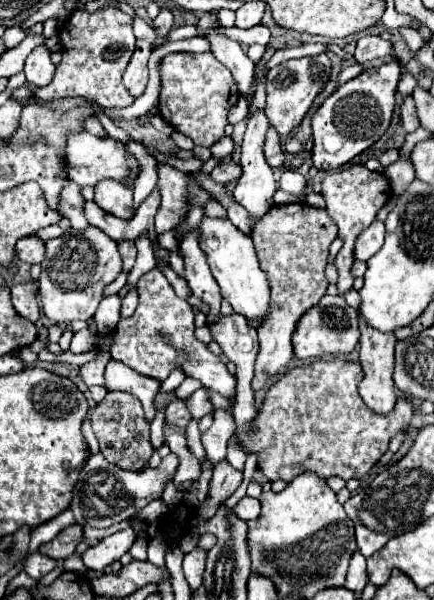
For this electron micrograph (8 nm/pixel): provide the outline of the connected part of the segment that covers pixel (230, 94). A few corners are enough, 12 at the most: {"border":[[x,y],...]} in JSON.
{"border":[[210,53],[162,59],[160,117],[196,145],[224,137],[240,99]]}

